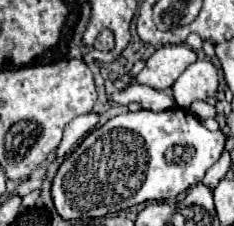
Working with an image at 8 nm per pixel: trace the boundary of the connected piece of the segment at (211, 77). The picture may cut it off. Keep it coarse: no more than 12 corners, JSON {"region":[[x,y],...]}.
{"region":[[210,60],[190,64],[172,86],[180,108],[210,100],[218,74]]}

